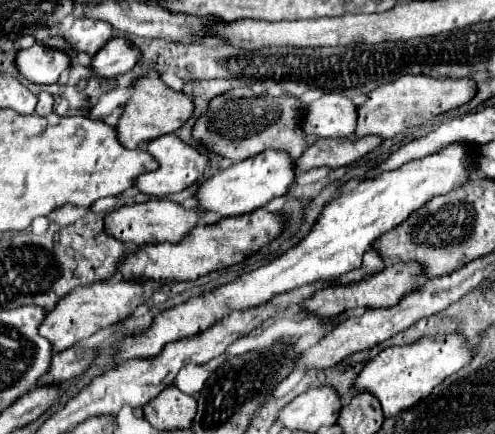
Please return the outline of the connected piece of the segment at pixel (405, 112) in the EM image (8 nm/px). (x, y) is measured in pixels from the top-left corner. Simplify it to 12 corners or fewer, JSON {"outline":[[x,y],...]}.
{"outline":[[398,77],[358,105],[354,137],[390,139],[474,97],[472,81]]}

